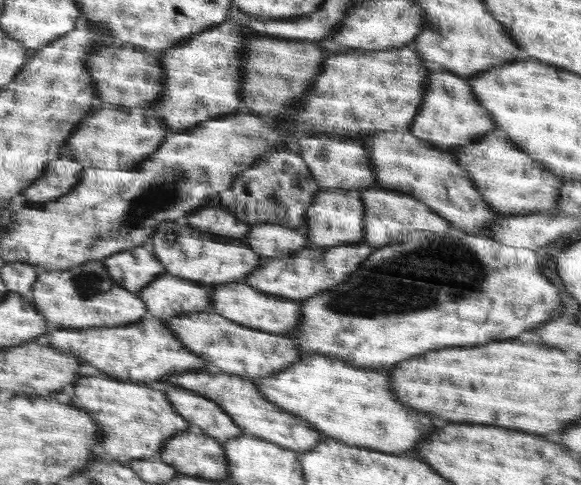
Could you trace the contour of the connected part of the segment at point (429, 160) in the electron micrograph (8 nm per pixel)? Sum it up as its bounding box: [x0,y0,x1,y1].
[360,131,506,235]

